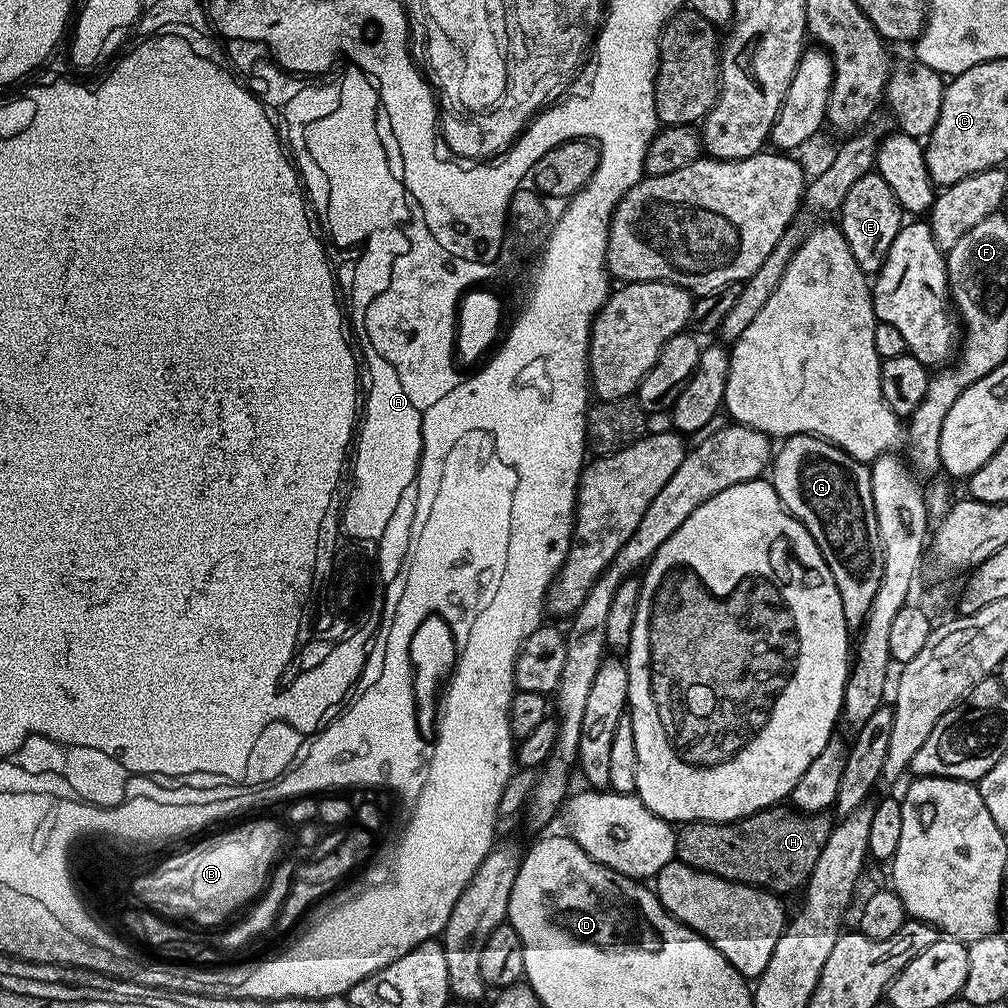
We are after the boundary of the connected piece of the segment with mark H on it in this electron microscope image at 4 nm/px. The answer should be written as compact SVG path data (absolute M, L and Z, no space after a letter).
M766 808L734 824L685 824L676 834L676 859L700 872L763 888L765 892L785 894L803 889L818 854L822 854L822 846L830 838L834 820L828 814L801 814L785 808Z

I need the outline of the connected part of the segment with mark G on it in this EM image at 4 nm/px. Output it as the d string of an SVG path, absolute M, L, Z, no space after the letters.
M790 436L784 444L775 449L774 459L770 464L770 483L778 494L785 508L806 526L814 538L842 598L842 614L846 614L849 629L860 630L864 620L874 606L874 594L878 594L882 582L882 542L878 536L878 518L872 493L872 470L863 460L855 460L846 454L837 444L831 444L819 436Z

